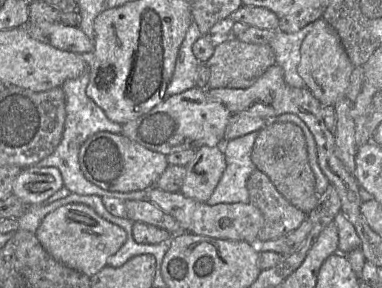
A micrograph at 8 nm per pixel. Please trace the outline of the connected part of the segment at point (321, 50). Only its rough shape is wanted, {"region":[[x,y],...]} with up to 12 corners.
{"region":[[324,18],[298,73],[323,106],[345,97],[355,66]]}

